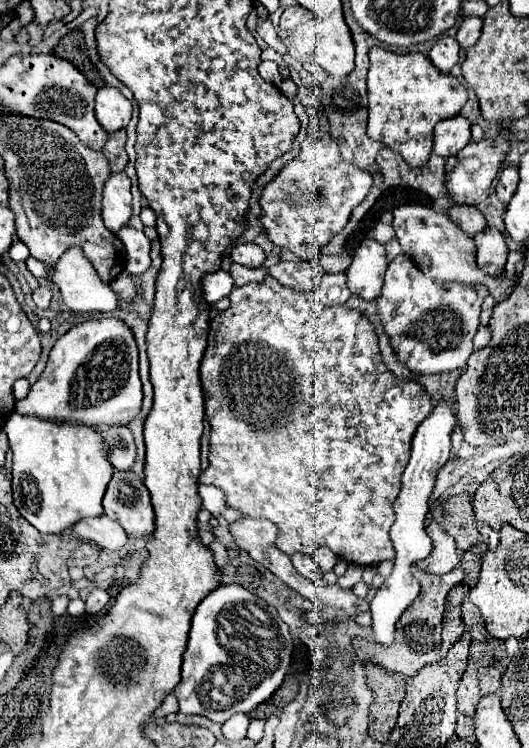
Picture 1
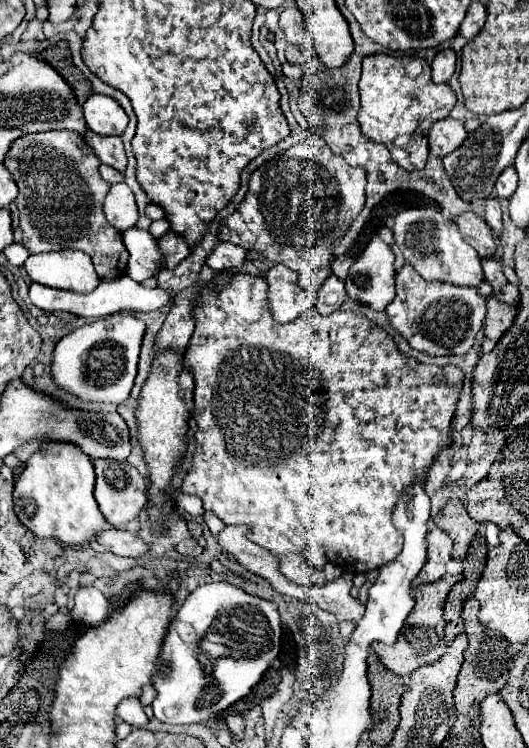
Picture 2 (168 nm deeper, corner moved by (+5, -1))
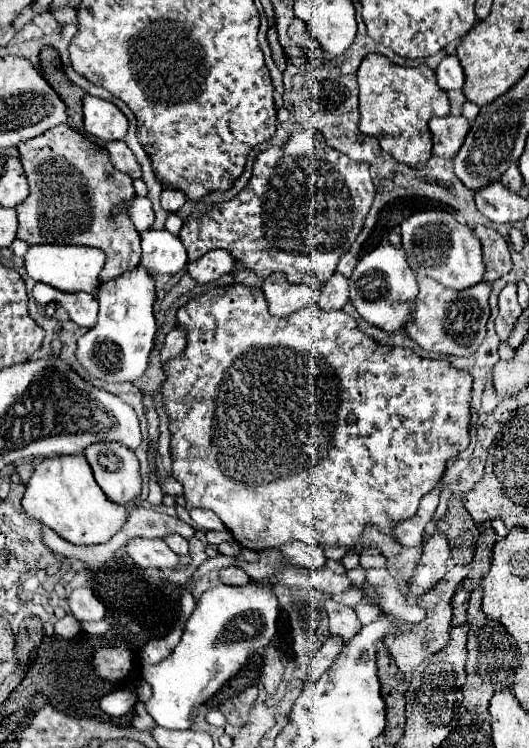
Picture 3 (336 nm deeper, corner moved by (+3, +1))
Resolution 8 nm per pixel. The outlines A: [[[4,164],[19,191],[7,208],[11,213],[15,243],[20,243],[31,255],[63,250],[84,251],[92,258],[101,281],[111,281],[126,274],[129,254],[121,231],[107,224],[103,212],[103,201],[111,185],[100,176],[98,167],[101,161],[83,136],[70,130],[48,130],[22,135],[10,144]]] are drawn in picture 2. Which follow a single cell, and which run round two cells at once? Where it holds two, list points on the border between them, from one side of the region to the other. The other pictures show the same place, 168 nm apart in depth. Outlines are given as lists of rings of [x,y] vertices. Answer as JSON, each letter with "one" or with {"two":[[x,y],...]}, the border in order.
{"A":"one"}

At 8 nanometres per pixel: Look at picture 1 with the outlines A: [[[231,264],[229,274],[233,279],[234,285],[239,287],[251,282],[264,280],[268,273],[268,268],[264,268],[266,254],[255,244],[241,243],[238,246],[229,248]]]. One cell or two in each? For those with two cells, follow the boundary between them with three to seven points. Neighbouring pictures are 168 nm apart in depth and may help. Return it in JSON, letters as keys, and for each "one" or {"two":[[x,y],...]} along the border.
{"A":{"two":[[234,263],[240,263],[249,267],[262,265]]}}

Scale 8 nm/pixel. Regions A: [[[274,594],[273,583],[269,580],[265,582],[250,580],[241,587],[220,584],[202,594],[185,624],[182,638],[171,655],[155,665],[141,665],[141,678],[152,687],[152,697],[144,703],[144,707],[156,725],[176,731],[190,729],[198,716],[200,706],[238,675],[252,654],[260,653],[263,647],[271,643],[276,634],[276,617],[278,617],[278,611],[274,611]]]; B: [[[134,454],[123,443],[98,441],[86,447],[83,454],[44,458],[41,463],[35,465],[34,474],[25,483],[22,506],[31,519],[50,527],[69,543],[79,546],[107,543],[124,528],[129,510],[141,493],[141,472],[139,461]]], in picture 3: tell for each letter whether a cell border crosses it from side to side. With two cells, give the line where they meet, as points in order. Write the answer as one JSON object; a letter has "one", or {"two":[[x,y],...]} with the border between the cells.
{"A":"one","B":{"two":[[83,454],[91,469],[93,479],[101,490],[114,502],[125,505],[129,509]]}}

